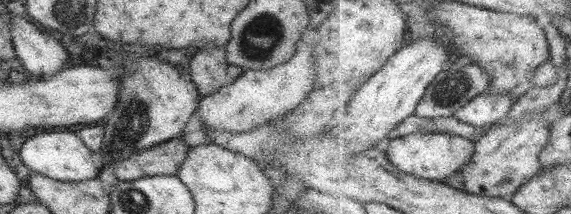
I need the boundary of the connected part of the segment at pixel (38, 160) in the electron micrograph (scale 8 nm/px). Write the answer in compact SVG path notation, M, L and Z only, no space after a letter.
M58 130L58 132L44 132L32 138L26 138L20 148L20 160L30 172L42 174L51 180L61 182L81 182L99 178L100 169L94 166L93 150L77 135L76 130Z

